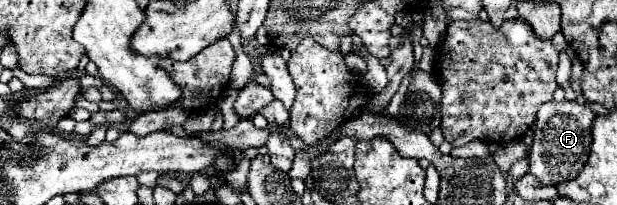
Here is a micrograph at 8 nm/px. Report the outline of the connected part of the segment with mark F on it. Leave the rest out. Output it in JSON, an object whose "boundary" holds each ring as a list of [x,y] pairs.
{"boundary":[[[549,101],[537,113],[537,129],[529,155],[529,171],[543,183],[557,187],[563,181],[575,179],[591,153],[591,125],[597,115],[577,101]]]}

